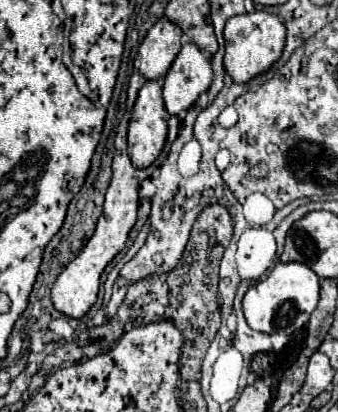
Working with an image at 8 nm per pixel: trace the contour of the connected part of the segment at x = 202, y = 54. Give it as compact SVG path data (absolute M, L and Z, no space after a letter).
M185 43L165 75L163 99L169 115L187 111L213 81L212 55L195 43Z

